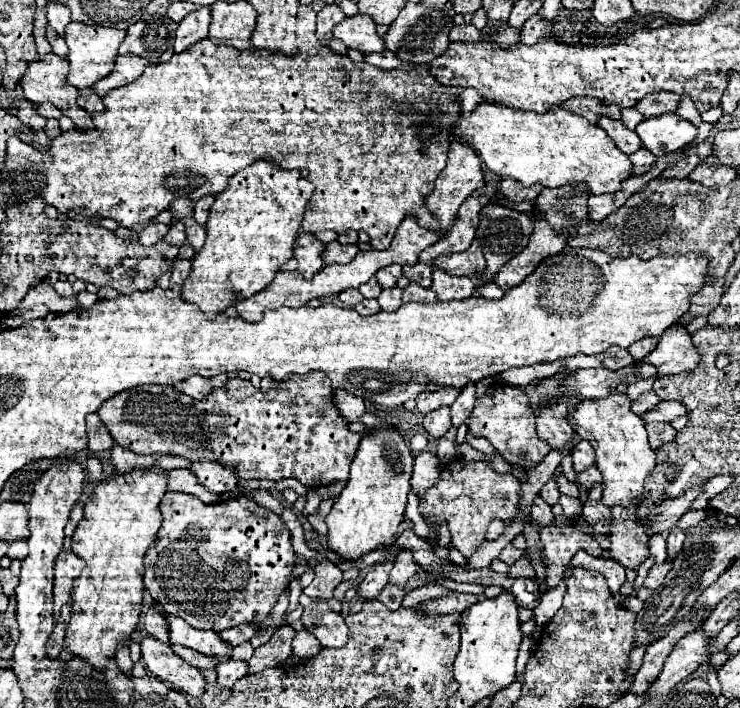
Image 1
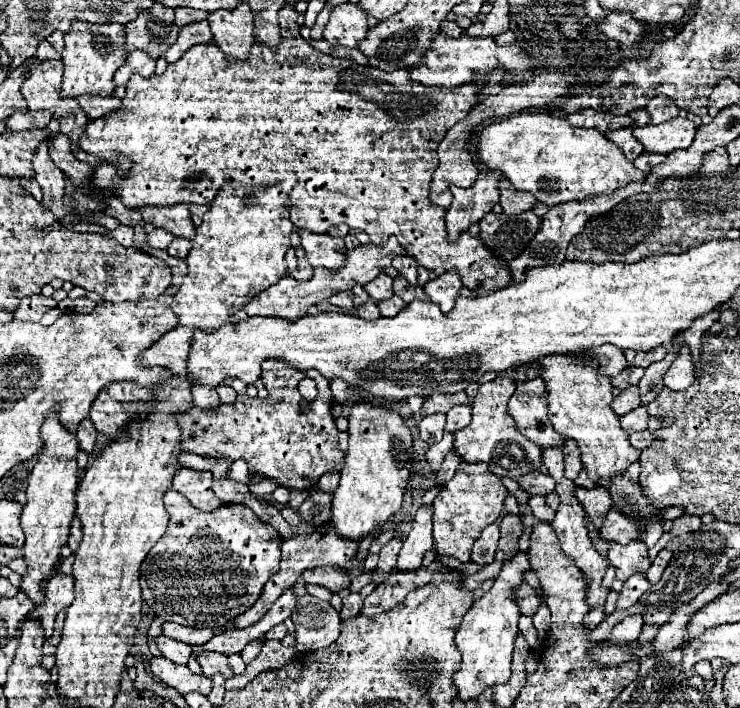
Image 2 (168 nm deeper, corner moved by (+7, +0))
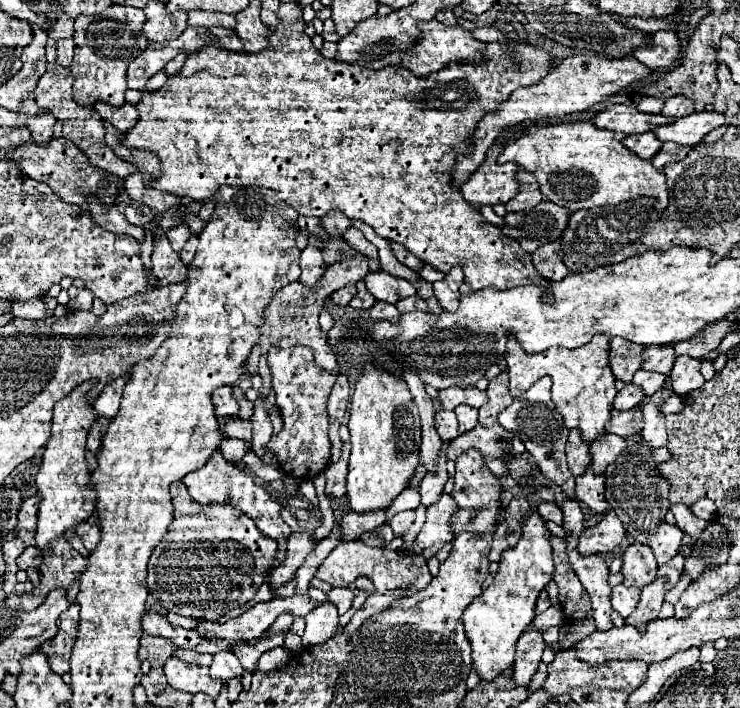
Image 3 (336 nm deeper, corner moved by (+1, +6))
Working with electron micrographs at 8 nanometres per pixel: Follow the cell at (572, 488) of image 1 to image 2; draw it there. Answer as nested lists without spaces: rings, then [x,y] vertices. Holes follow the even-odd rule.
[[[532,472],[532,474],[526,474],[526,476],[522,476],[520,480],[518,480],[518,484],[520,484],[520,488],[524,488],[530,496],[534,496],[534,494],[552,494],[554,492],[554,488],[556,488],[556,484],[554,484],[554,480],[550,478],[550,476],[546,476],[546,474],[542,474],[542,472]]]

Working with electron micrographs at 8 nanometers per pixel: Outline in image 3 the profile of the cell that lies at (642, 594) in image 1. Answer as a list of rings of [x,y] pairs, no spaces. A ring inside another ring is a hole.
[[[624,584],[614,586],[614,588],[612,588],[612,596],[610,596],[614,610],[616,610],[622,618],[628,618],[628,616],[634,612],[634,608],[636,608],[636,604],[638,604],[638,598],[640,598],[640,590],[638,590],[638,588],[628,588],[628,586],[624,586]]]

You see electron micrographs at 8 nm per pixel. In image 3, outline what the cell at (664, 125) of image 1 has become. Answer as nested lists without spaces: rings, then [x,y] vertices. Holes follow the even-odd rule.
[[[694,112],[690,116],[678,118],[670,126],[660,126],[656,130],[656,136],[662,142],[672,140],[672,142],[682,144],[682,146],[696,146],[702,142],[702,138],[710,130],[722,126],[724,118],[724,114],[718,112]]]

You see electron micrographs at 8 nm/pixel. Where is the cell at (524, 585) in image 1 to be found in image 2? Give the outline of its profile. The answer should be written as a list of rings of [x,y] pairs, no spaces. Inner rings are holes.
[[[525,586],[516,591],[516,603],[520,608],[520,611],[524,615],[534,616],[538,606],[540,606],[540,598],[538,594],[530,587],[526,589]]]

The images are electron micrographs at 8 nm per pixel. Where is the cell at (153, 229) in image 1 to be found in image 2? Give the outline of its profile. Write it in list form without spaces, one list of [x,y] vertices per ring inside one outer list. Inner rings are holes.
[[[154,228],[152,232],[146,234],[146,242],[152,248],[162,248],[162,250],[166,250],[166,246],[172,242],[172,238],[174,238],[174,234],[170,234],[170,232],[162,230],[162,228]]]

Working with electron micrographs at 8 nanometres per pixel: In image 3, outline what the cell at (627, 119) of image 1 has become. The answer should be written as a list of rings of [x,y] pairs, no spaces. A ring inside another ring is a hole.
[[[646,96],[646,98],[640,100],[638,110],[640,110],[640,112],[648,112],[648,114],[660,114],[660,112],[662,112],[662,106],[664,106],[664,100]]]

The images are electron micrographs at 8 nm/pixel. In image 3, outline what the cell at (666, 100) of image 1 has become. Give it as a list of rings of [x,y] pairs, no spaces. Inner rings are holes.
[[[686,96],[668,98],[666,104],[664,104],[664,110],[662,110],[664,116],[676,116],[676,118],[688,116],[692,112],[694,112],[694,102],[690,98],[686,98]]]

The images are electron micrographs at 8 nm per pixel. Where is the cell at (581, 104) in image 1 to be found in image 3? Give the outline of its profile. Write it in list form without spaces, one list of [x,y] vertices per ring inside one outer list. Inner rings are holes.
[[[616,104],[606,112],[598,112],[594,118],[594,124],[598,128],[622,132],[622,134],[654,132],[656,126],[664,126],[672,122],[676,122],[676,118],[668,118],[662,114],[644,114],[638,112],[634,104]]]

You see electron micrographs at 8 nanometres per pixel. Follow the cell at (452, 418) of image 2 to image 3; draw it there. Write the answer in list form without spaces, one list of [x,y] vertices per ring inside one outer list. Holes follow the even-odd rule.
[[[460,404],[460,406],[456,406],[454,412],[458,416],[458,432],[460,434],[470,432],[476,426],[476,420],[478,420],[478,410],[476,408],[470,408],[466,404]]]

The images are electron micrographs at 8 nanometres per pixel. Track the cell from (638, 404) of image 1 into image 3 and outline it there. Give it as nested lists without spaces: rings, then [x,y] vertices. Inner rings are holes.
[[[626,384],[614,398],[614,408],[616,410],[632,410],[638,402],[644,400],[642,390],[636,384]]]

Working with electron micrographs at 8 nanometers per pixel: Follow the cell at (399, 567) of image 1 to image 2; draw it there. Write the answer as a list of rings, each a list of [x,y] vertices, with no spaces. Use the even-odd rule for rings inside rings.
[[[420,508],[416,512],[416,518],[412,522],[412,530],[406,536],[402,550],[398,554],[398,570],[400,572],[408,572],[408,570],[416,570],[422,564],[422,556],[434,550],[432,544],[432,510],[428,508]]]

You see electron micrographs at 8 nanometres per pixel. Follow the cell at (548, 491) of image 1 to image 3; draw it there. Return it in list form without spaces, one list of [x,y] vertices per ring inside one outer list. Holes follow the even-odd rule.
[[[540,502],[536,510],[538,510],[538,514],[540,514],[544,520],[550,520],[550,522],[562,526],[564,516],[562,516],[562,510],[560,510],[556,504],[552,504],[552,502]]]

